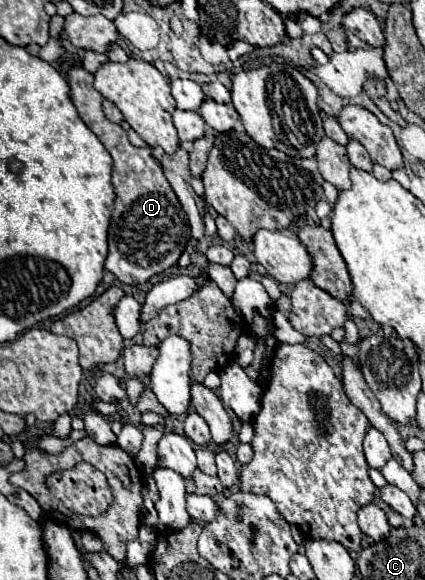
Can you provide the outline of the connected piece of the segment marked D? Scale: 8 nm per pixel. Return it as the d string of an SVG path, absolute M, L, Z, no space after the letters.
M71 67L67 71L69 77L69 97L73 101L73 105L77 107L79 117L83 119L83 123L99 137L99 141L105 145L105 149L109 151L109 155L113 157L113 187L115 187L115 209L111 215L111 227L109 227L109 255L105 261L105 269L111 271L121 283L125 285L143 285L147 283L153 275L167 271L171 265L177 263L177 259L181 257L183 249L187 247L189 239L191 239L191 229L189 229L189 221L187 215L181 207L181 203L177 201L169 181L163 175L161 165L151 157L151 149L149 147L133 147L127 139L127 133L121 125L115 125L111 121L105 119L103 111L101 111L101 101L103 95L99 91L95 91L93 87L93 75L89 71L85 71L83 67Z

